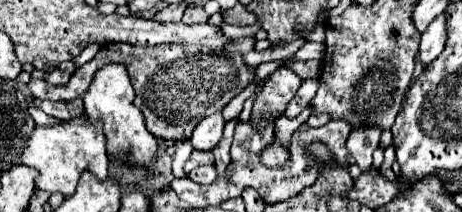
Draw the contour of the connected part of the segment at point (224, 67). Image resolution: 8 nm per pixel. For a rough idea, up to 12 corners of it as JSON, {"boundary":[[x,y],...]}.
{"boundary":[[105,45],[63,87],[85,97],[125,63],[137,107],[161,139],[185,141],[255,77],[239,53],[195,45]]}

